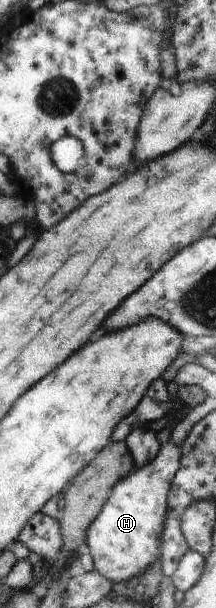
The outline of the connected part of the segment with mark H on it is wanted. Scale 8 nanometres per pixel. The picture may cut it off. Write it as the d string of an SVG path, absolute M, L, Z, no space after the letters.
M172 440L164 444L152 462L136 468L133 473L115 484L109 498L101 507L101 512L87 529L84 550L92 555L95 570L110 578L112 582L126 581L137 576L161 555L161 537L167 514L167 495L173 483L173 477L180 469L181 457L181 446L177 446Z

